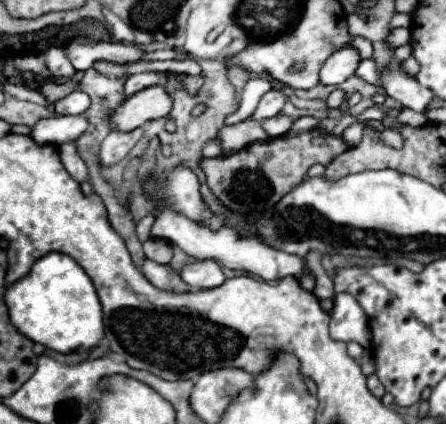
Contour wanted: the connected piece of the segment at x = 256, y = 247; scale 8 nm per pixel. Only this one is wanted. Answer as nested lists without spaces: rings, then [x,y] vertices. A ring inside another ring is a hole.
[[[161,210],[157,214],[153,230],[151,230],[151,236],[153,238],[169,240],[171,244],[179,246],[185,254],[189,254],[195,260],[215,260],[215,262],[221,262],[225,268],[249,272],[249,274],[255,274],[255,276],[259,276],[259,278],[263,278],[267,282],[269,280],[281,280],[285,276],[299,278],[301,268],[305,266],[303,258],[287,254],[287,252],[281,252],[281,250],[275,250],[275,248],[263,244],[255,236],[237,238],[235,230],[227,228],[227,226],[221,228],[221,230],[217,230],[217,232],[213,232],[207,226],[203,226],[199,222],[193,222],[193,220],[181,216],[177,212],[173,212],[173,210]]]

